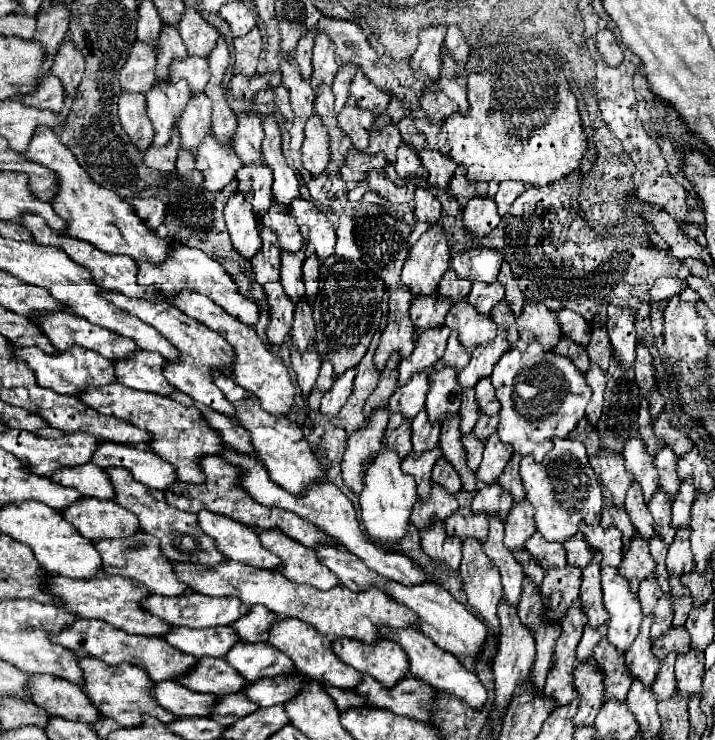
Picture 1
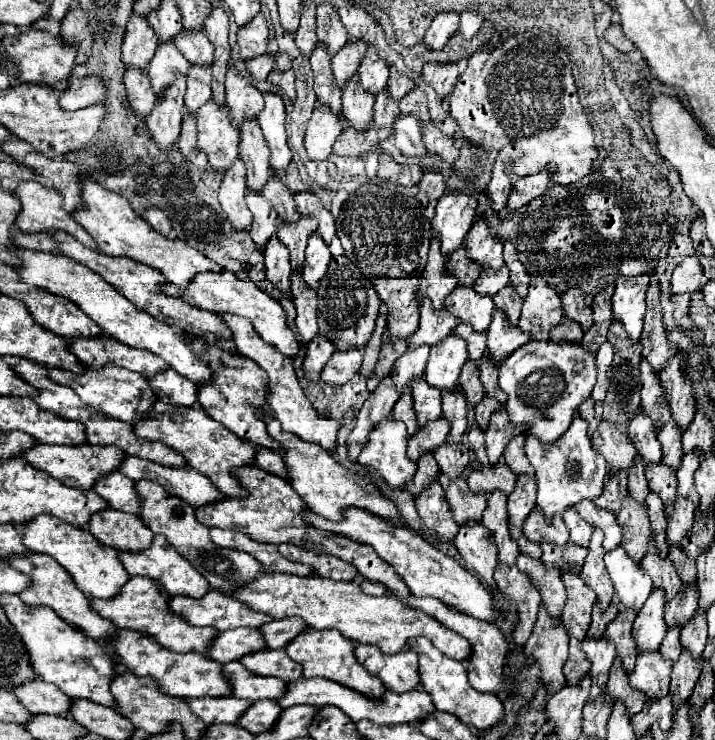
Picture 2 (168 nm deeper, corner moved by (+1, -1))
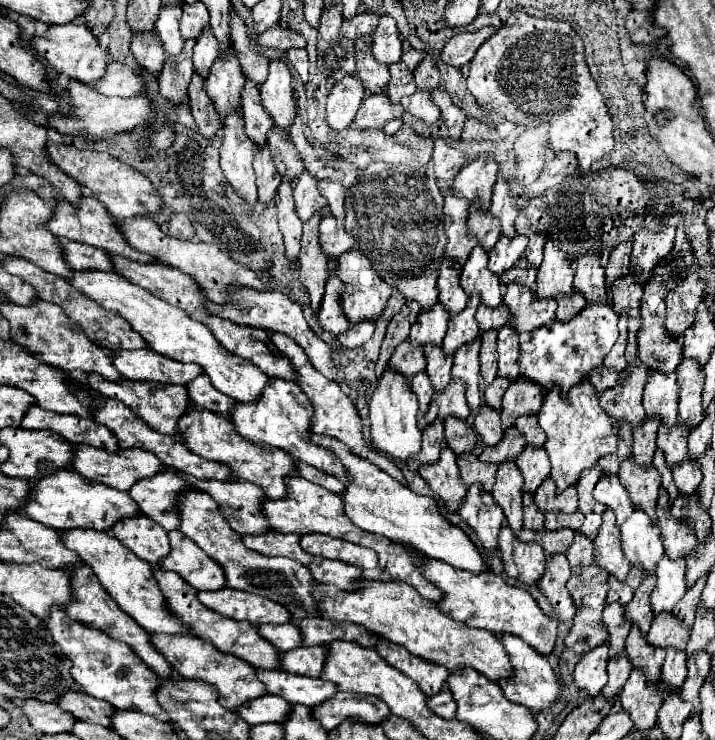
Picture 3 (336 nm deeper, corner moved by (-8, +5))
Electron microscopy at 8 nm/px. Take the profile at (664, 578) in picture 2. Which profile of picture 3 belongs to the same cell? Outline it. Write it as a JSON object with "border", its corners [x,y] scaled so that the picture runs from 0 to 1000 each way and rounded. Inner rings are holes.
{"border":[[[922,662],[919,673],[919,700],[922,700],[922,716],[927,727],[927,741],[936,754],[961,754],[964,743],[975,738],[972,722],[966,711],[958,703],[947,703],[936,692],[936,673],[930,662]]]}

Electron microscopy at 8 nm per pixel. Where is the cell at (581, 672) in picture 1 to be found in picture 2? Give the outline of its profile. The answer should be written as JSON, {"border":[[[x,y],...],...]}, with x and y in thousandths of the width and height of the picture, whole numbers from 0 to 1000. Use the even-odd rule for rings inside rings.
{"border":[[[820,862],[817,881],[828,892],[825,914],[828,914],[828,943],[831,943],[842,935],[845,924],[850,922],[850,908],[853,908],[859,889],[862,889],[862,876],[856,868],[850,868],[845,862],[834,862],[834,865]]]}

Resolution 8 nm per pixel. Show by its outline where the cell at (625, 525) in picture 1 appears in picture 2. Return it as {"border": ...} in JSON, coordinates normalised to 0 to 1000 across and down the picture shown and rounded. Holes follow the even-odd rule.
{"border":[[[876,635],[862,638],[862,641],[850,641],[848,654],[845,654],[845,659],[842,659],[842,668],[831,676],[831,681],[839,684],[839,686],[848,686],[848,689],[853,689],[853,692],[864,692],[864,686],[867,686],[873,670],[878,670],[876,654],[878,654],[878,641],[876,641]]]}

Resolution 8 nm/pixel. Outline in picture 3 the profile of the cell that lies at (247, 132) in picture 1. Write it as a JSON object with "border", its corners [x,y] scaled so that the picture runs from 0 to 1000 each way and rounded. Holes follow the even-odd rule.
{"border":[[[323,14],[320,35],[323,35],[323,59],[326,59],[326,68],[331,70],[337,95],[340,95],[343,105],[357,111],[357,116],[362,119],[373,105],[376,81],[368,73],[359,73],[357,59],[354,59],[351,49],[348,49],[348,43],[343,38],[340,24],[334,24],[326,14]]]}

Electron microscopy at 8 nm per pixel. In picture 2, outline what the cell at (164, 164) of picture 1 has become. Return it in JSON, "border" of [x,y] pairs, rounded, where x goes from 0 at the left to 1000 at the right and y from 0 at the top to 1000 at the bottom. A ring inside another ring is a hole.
{"border":[[[249,103],[218,135],[213,151],[204,157],[204,168],[215,192],[224,200],[238,200],[252,184],[252,168],[257,157],[257,124],[260,103]]]}

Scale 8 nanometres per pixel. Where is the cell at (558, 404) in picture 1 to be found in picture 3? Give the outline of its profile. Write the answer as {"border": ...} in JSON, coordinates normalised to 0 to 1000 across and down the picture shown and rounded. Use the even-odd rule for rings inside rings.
{"border":[[[846,408],[846,411],[821,411],[807,424],[807,430],[796,435],[773,435],[771,441],[751,443],[743,451],[745,476],[743,478],[729,476],[723,486],[729,508],[743,516],[751,516],[762,530],[768,530],[768,522],[782,522],[785,538],[790,538],[799,522],[824,511],[827,503],[843,492],[846,478],[852,478],[866,454],[863,432],[866,427]]]}

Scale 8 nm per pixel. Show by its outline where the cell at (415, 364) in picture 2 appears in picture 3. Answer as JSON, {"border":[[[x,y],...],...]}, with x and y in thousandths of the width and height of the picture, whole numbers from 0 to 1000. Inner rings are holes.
{"border":[[[608,411],[600,422],[589,422],[583,438],[578,438],[575,443],[575,454],[572,462],[592,468],[592,465],[611,465],[617,468],[620,454],[625,449],[625,422],[617,411]]]}

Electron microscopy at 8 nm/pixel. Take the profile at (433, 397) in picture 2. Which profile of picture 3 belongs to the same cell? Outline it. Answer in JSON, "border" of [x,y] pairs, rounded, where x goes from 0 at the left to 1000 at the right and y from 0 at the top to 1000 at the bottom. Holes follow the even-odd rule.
{"border":[[[594,468],[594,486],[597,486],[597,497],[594,503],[603,511],[603,519],[608,524],[608,530],[617,532],[617,527],[622,527],[622,522],[628,522],[631,516],[631,489],[634,484],[620,478],[617,468]]]}

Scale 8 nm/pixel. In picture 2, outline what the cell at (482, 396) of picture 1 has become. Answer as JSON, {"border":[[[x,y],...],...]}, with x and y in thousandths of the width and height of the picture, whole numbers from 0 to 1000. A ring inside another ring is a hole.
{"border":[[[683,478],[671,486],[671,514],[677,519],[680,532],[691,535],[699,546],[708,543],[708,532],[702,524],[697,524],[697,492],[691,492]]]}

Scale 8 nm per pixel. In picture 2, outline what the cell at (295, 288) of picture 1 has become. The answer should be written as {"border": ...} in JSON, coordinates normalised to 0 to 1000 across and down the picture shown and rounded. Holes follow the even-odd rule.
{"border":[[[417,295],[408,303],[394,303],[386,314],[392,327],[406,338],[408,343],[408,362],[422,365],[425,354],[425,338],[428,338],[428,324],[434,316],[445,308],[442,295]]]}

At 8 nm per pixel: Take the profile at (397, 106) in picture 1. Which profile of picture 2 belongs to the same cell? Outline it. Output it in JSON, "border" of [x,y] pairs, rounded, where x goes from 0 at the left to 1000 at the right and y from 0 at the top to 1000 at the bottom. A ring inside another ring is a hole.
{"border":[[[545,89],[545,108],[543,108],[543,122],[545,122],[545,127],[548,127],[548,132],[551,135],[562,135],[576,119],[579,119],[582,114],[579,114],[579,108],[573,108],[573,105],[568,105],[568,103],[559,103],[557,97],[554,97],[554,92],[551,89]]]}

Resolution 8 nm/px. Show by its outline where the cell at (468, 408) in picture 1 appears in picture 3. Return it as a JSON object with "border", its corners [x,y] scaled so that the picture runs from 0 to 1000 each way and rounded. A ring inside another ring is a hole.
{"border":[[[681,446],[673,451],[673,473],[670,473],[670,489],[673,489],[673,508],[681,519],[687,519],[695,508],[695,446]]]}

